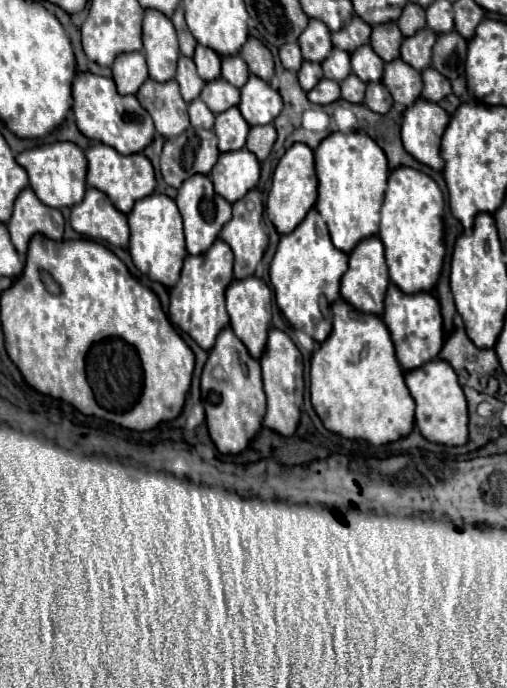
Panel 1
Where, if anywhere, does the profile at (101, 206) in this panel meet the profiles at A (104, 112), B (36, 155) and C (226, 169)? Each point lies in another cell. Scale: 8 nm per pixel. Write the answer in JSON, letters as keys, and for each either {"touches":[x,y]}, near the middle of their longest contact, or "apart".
{"A":"apart","B":{"touches":[81,198]},"C":"apart"}

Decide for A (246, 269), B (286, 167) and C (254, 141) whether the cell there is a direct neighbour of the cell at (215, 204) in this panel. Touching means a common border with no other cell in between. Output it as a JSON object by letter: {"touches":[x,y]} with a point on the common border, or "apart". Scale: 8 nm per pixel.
{"A":{"touches":[226,222]},"B":"apart","C":"apart"}

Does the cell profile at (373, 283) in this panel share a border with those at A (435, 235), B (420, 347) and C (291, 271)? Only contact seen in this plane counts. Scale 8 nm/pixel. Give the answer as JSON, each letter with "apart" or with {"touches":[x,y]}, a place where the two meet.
{"A":{"touches":[384,257]},"B":{"touches":[383,306]},"C":{"touches":[343,274]}}

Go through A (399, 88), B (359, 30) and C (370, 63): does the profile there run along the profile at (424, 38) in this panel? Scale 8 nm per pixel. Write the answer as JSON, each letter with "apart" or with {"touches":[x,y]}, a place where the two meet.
{"A":{"touches":[410,64]},"B":"apart","C":"apart"}

